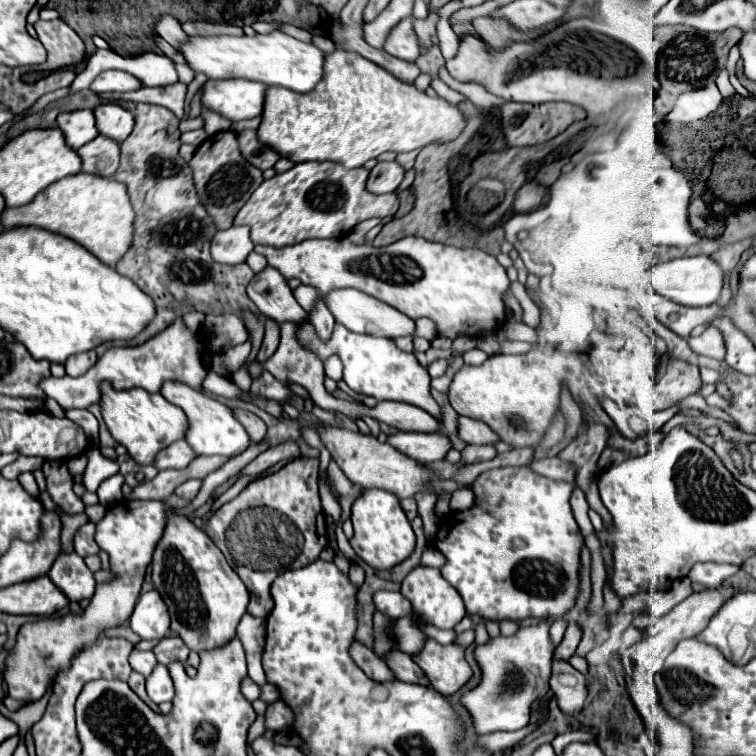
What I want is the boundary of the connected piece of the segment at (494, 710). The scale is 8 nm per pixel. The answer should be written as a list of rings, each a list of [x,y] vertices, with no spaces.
[[[542,622],[536,626],[524,626],[510,638],[504,638],[504,636],[490,638],[488,644],[478,646],[474,650],[474,656],[476,656],[478,664],[482,666],[482,682],[474,690],[470,690],[462,696],[462,704],[472,714],[476,732],[488,734],[488,732],[496,732],[496,730],[520,730],[520,728],[524,728],[530,720],[532,704],[550,690],[548,680],[552,674],[552,656],[554,656],[554,644],[550,638],[550,624]]]

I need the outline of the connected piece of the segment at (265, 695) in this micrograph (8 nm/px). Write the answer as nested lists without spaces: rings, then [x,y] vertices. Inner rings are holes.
[[[264,684],[262,686],[262,696],[260,700],[264,700],[266,704],[272,704],[276,700],[280,700],[280,690],[274,686],[274,684]]]

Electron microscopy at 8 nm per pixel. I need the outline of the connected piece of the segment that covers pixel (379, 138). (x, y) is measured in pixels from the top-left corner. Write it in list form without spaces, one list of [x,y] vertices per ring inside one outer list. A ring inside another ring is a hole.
[[[334,50],[326,56],[324,62],[324,78],[322,82],[308,94],[296,94],[292,90],[284,90],[280,86],[270,86],[266,92],[262,124],[258,126],[258,140],[266,146],[272,146],[280,156],[292,162],[338,162],[344,168],[358,168],[364,162],[380,156],[382,152],[412,152],[422,150],[428,144],[446,144],[452,142],[464,130],[464,114],[458,106],[432,98],[426,92],[420,92],[414,84],[402,82],[384,68],[374,62],[354,54]]]

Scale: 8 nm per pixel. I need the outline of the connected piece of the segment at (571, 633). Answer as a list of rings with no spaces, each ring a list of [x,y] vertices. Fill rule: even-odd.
[[[570,622],[568,628],[566,628],[566,634],[564,634],[562,642],[560,642],[560,646],[556,648],[556,656],[554,658],[556,660],[568,660],[576,652],[576,646],[578,646],[580,638],[582,638],[580,628],[574,622]]]

